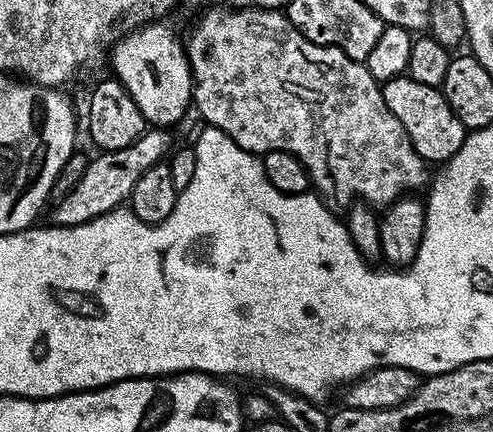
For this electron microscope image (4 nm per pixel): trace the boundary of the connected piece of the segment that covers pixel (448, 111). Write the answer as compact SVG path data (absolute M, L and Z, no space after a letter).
M406 75L382 82L381 88L385 107L401 123L417 155L421 155L424 161L445 163L467 138L469 131L461 123L461 119L453 115L453 107L449 107L442 88L434 89L425 83L417 83L417 79Z

